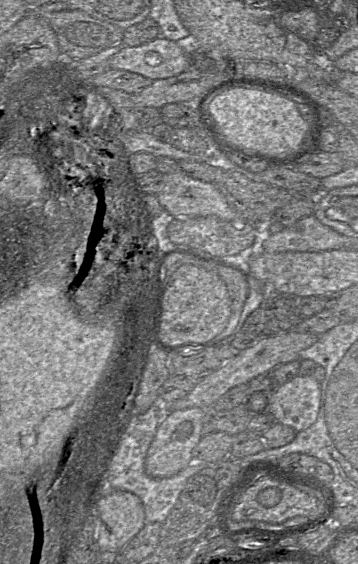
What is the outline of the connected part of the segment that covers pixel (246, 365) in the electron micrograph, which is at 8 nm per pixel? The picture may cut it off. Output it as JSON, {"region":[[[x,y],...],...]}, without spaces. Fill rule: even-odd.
{"region":[[[288,331],[267,338],[260,338],[255,345],[239,351],[237,355],[225,362],[217,370],[198,380],[193,390],[185,397],[169,405],[164,405],[164,407],[166,411],[179,411],[193,407],[213,410],[219,398],[230,389],[241,384],[248,384],[261,374],[269,374],[280,365],[300,360],[300,352],[316,343],[318,338],[319,336],[315,334],[298,331]]]}

